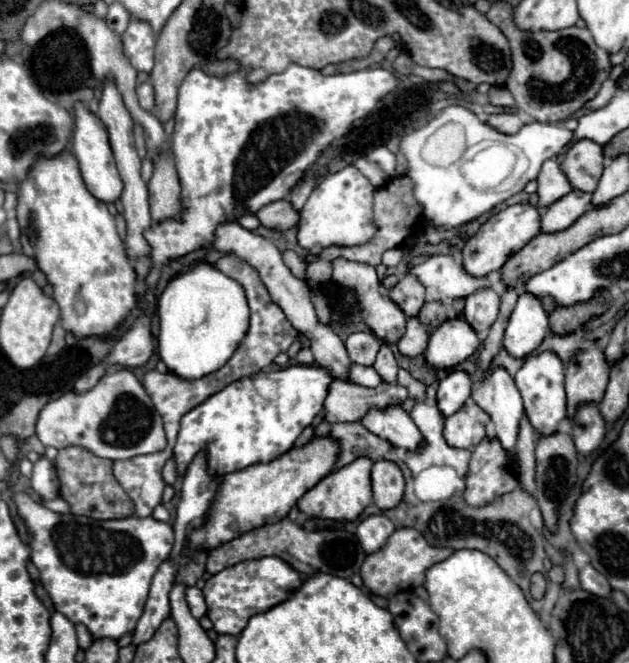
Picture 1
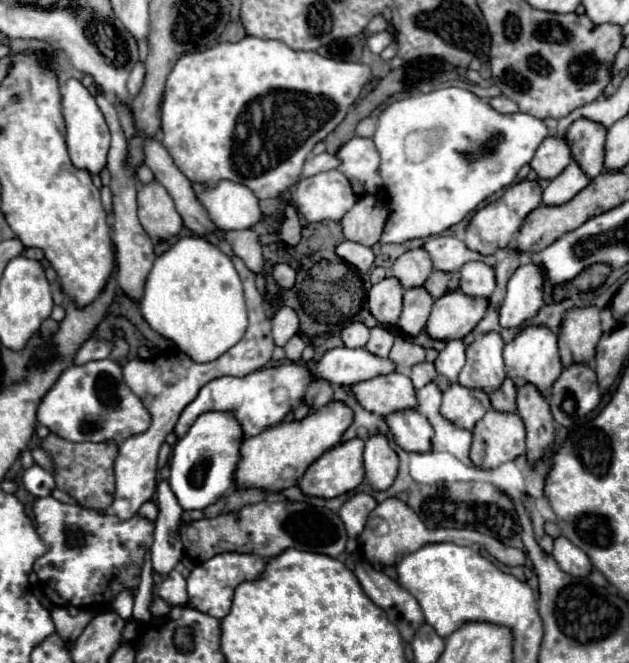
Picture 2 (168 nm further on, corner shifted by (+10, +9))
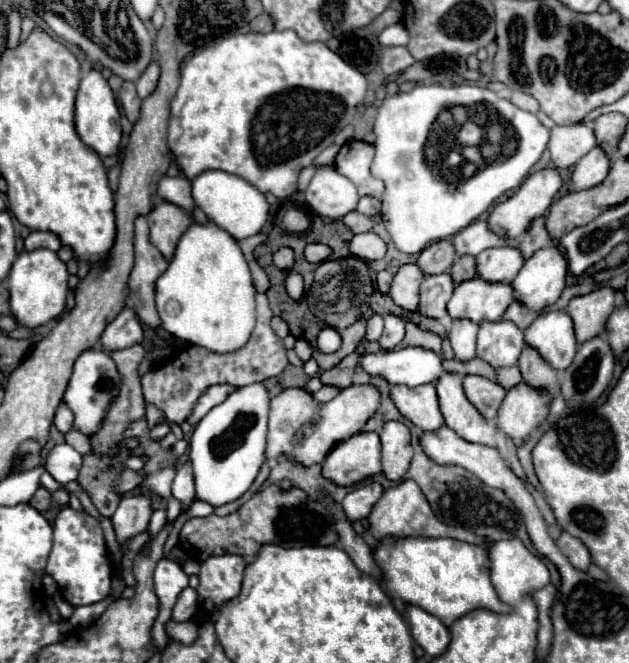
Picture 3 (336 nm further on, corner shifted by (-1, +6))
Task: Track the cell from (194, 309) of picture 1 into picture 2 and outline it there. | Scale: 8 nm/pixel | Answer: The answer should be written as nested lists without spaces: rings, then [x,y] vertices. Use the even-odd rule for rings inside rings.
[[[201,236],[179,238],[167,252],[157,256],[145,282],[139,312],[155,332],[175,342],[195,362],[217,360],[243,338],[247,328],[239,274],[231,258]]]

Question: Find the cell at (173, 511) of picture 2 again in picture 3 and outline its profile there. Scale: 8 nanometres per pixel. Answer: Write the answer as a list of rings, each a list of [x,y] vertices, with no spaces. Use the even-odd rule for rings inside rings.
[[[186,463],[178,469],[174,483],[172,483],[172,495],[182,503],[182,511],[194,503],[196,495],[194,495],[194,477],[192,477],[190,463]]]

